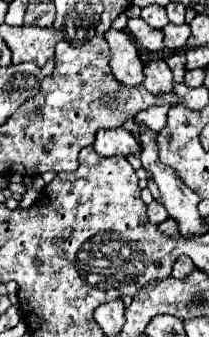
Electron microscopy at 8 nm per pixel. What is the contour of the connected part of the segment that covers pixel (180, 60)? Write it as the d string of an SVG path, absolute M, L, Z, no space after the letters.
M174 53L170 59L168 59L168 65L174 73L174 81L180 83L184 81L184 75L186 75L186 55L184 53Z

